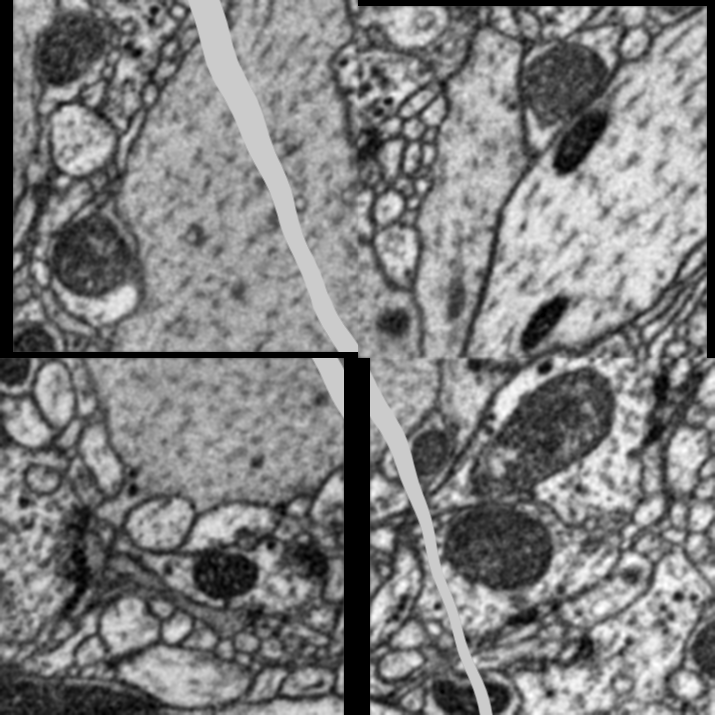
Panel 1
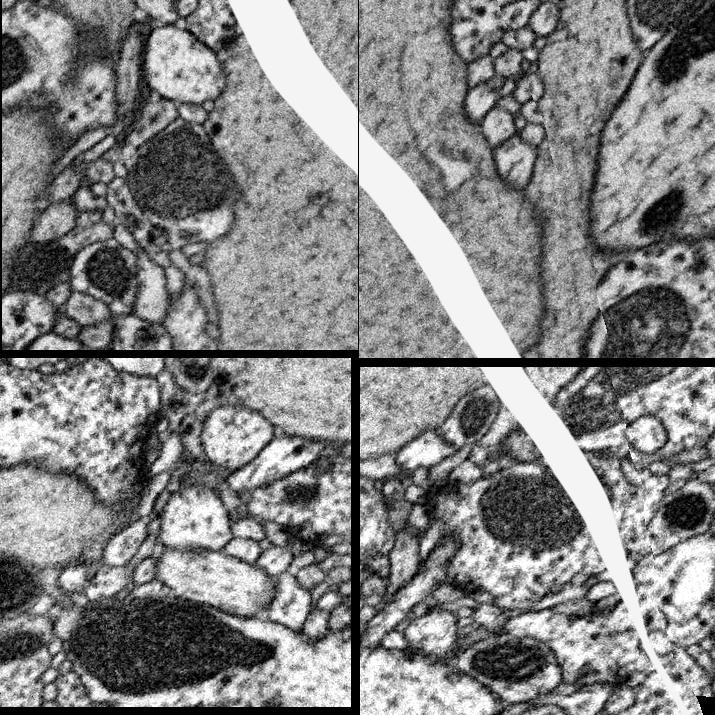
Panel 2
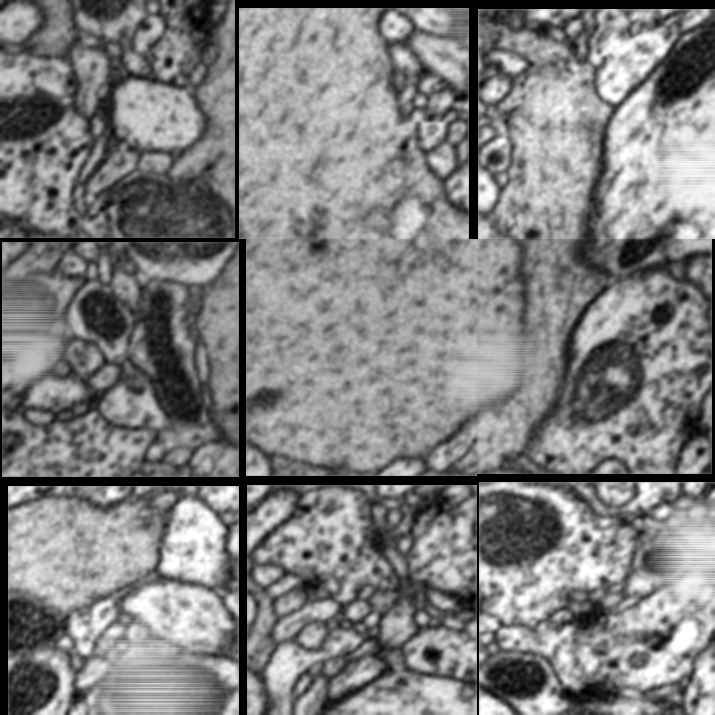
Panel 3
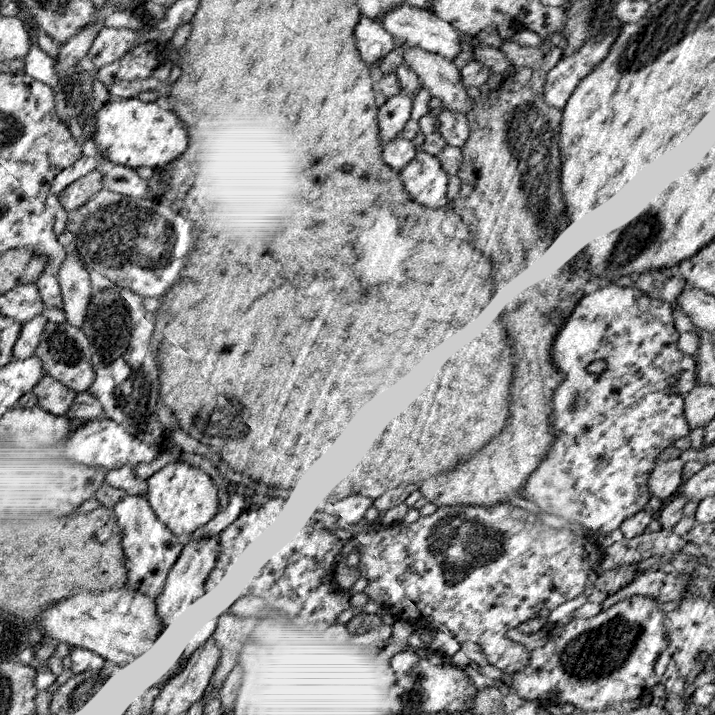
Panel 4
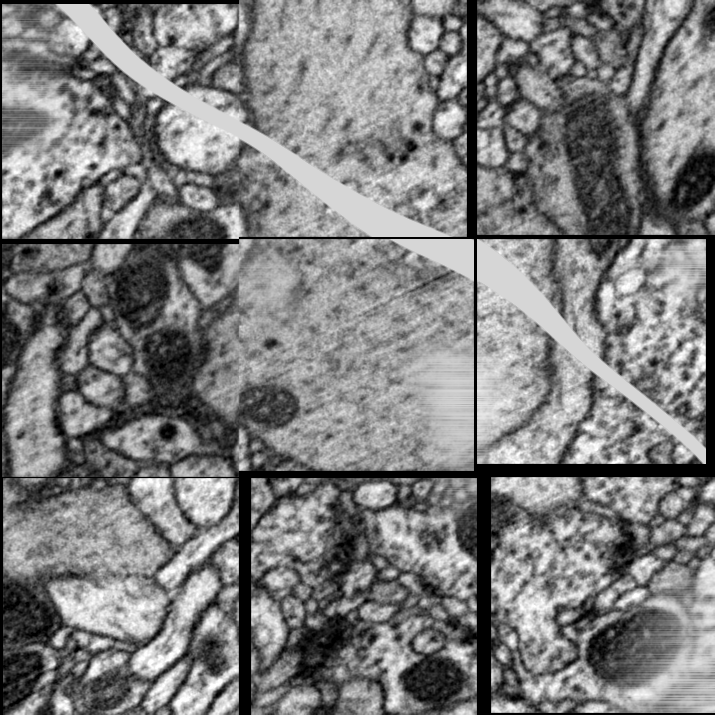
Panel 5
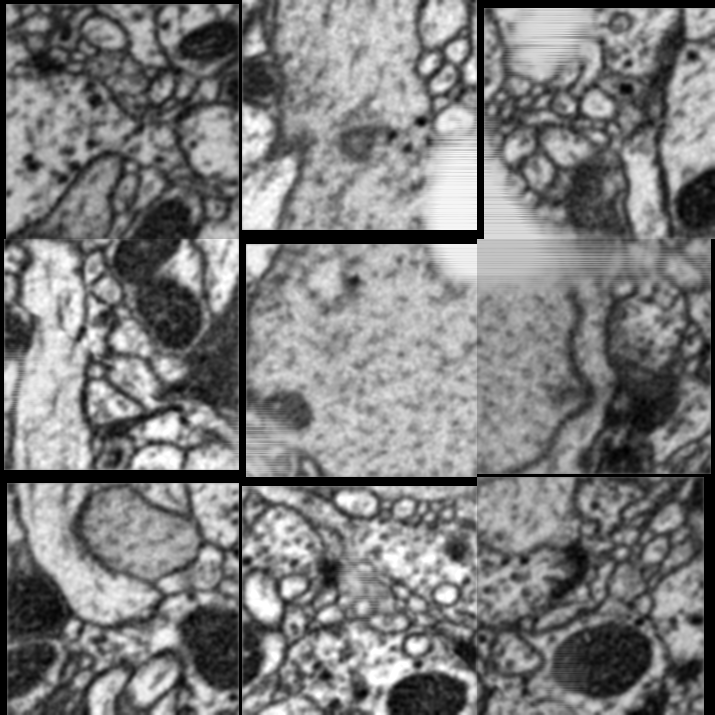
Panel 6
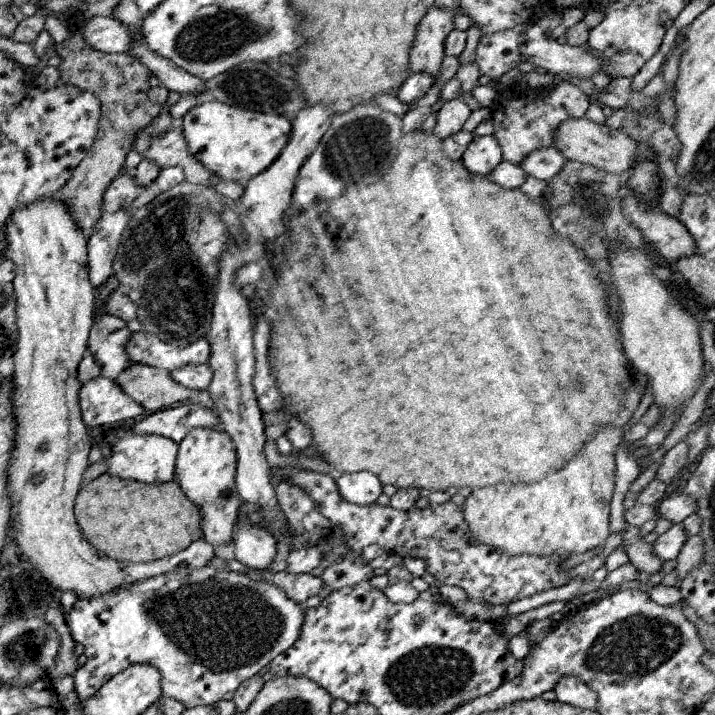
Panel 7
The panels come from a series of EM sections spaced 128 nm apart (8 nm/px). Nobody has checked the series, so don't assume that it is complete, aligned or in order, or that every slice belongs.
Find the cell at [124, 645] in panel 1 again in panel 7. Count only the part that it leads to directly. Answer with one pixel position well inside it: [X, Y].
[149, 459]

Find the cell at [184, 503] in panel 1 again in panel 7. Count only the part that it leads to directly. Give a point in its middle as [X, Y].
[205, 469]

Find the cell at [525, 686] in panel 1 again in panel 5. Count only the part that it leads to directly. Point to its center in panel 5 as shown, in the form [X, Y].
[638, 659]

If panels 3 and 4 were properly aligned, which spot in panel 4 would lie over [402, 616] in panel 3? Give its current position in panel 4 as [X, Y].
[367, 643]

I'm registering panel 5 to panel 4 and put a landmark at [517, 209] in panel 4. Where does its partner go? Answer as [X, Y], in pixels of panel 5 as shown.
[573, 187]

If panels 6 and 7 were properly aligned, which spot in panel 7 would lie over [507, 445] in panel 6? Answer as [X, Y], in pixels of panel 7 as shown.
[521, 436]

